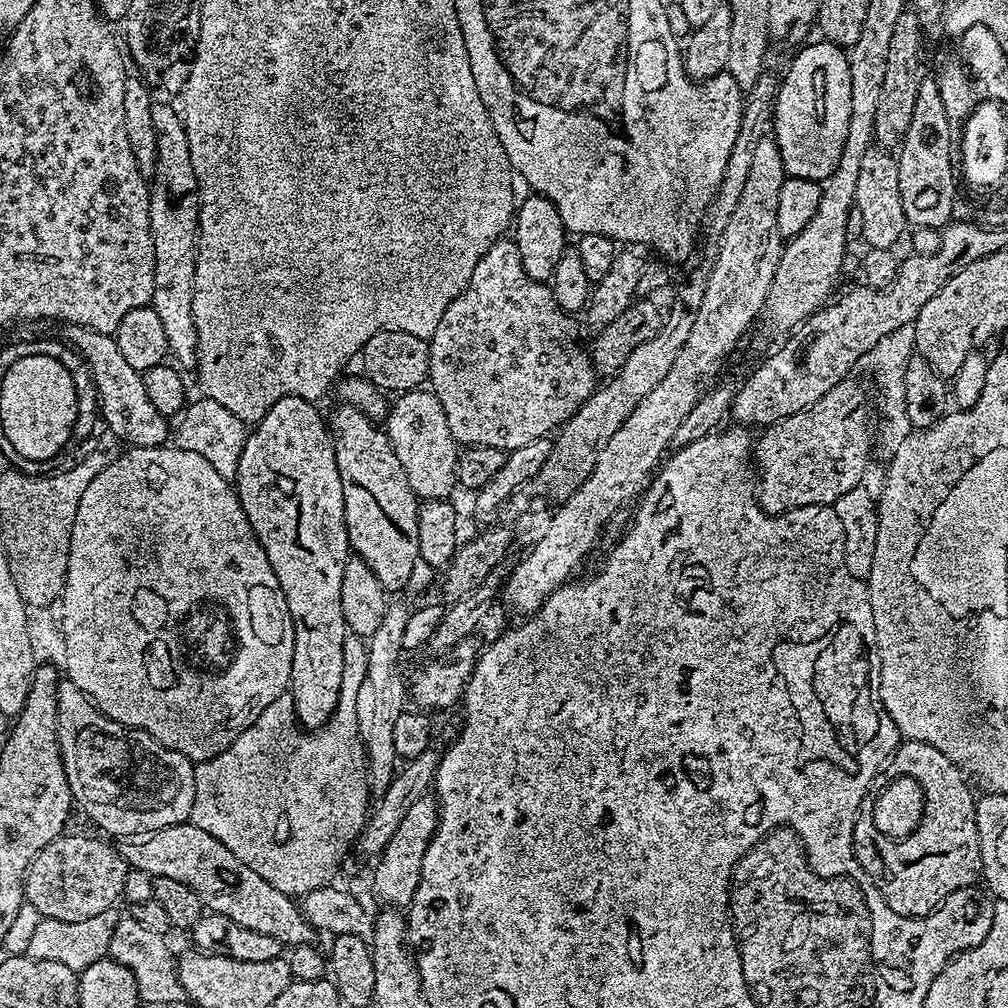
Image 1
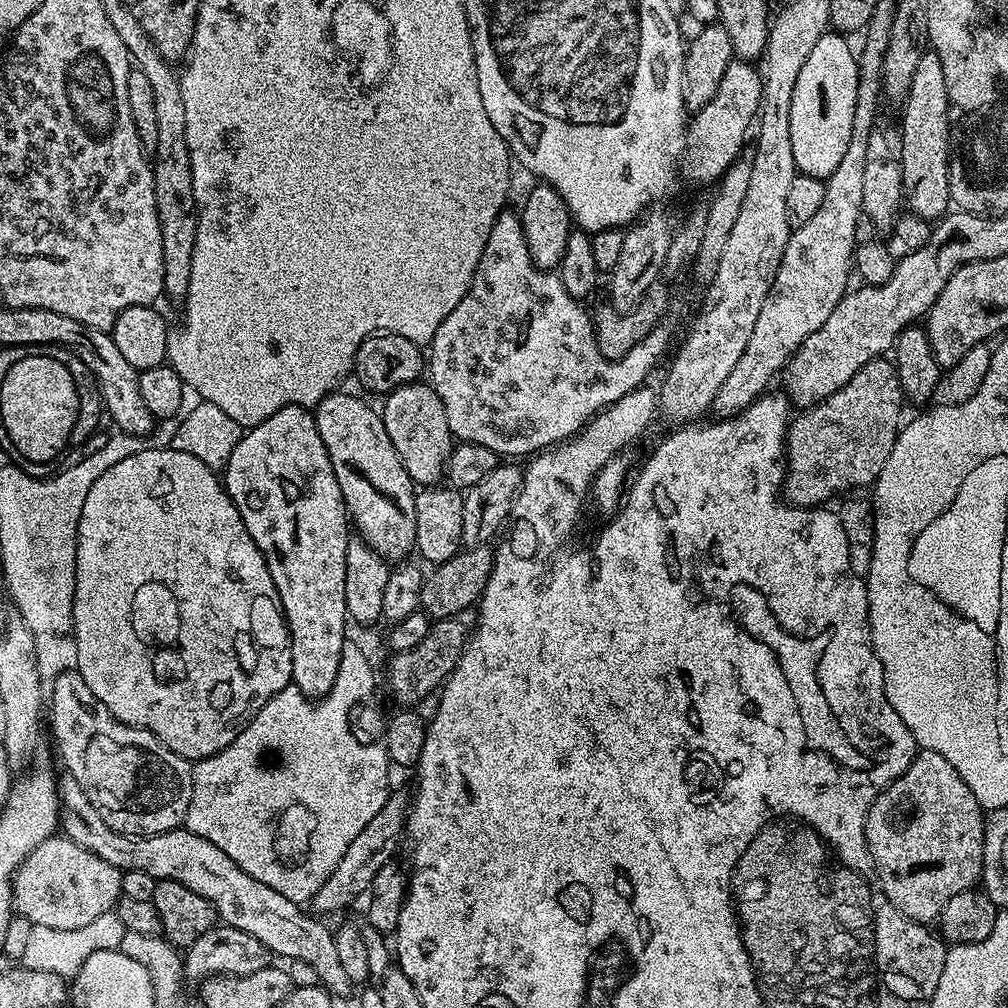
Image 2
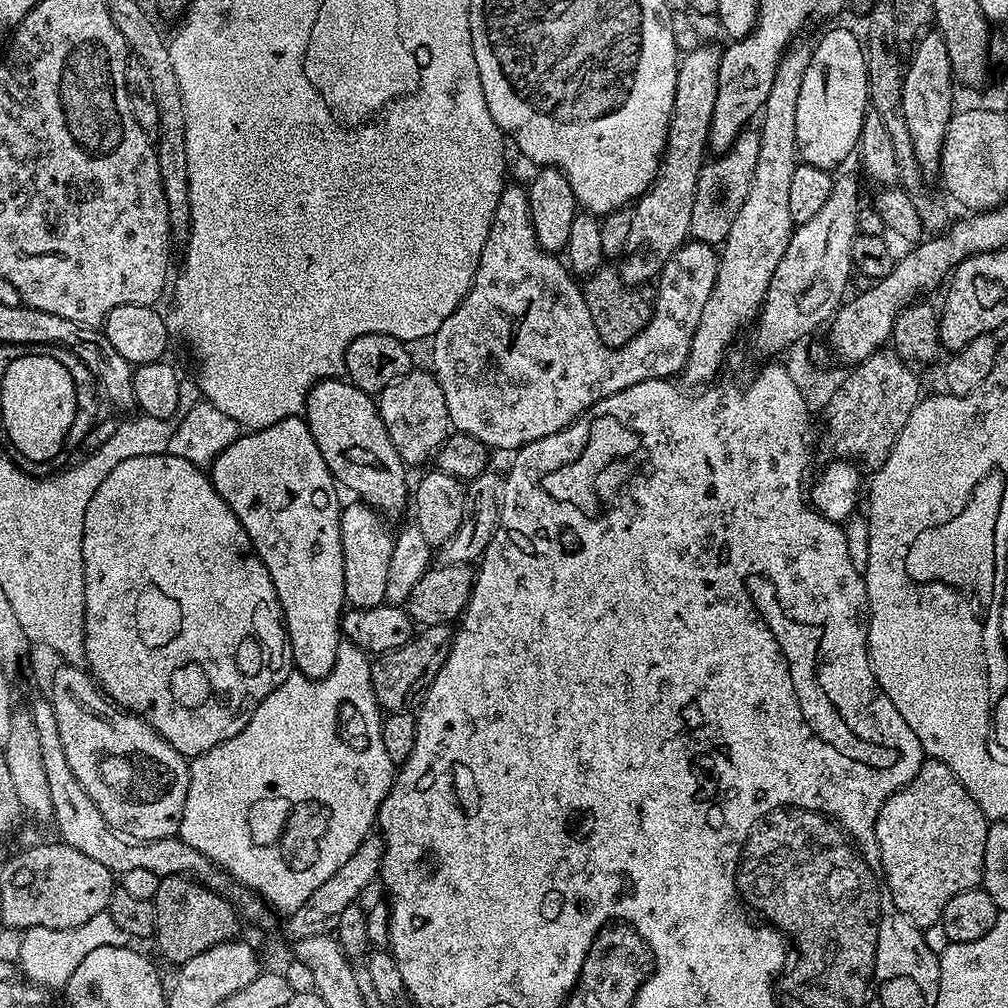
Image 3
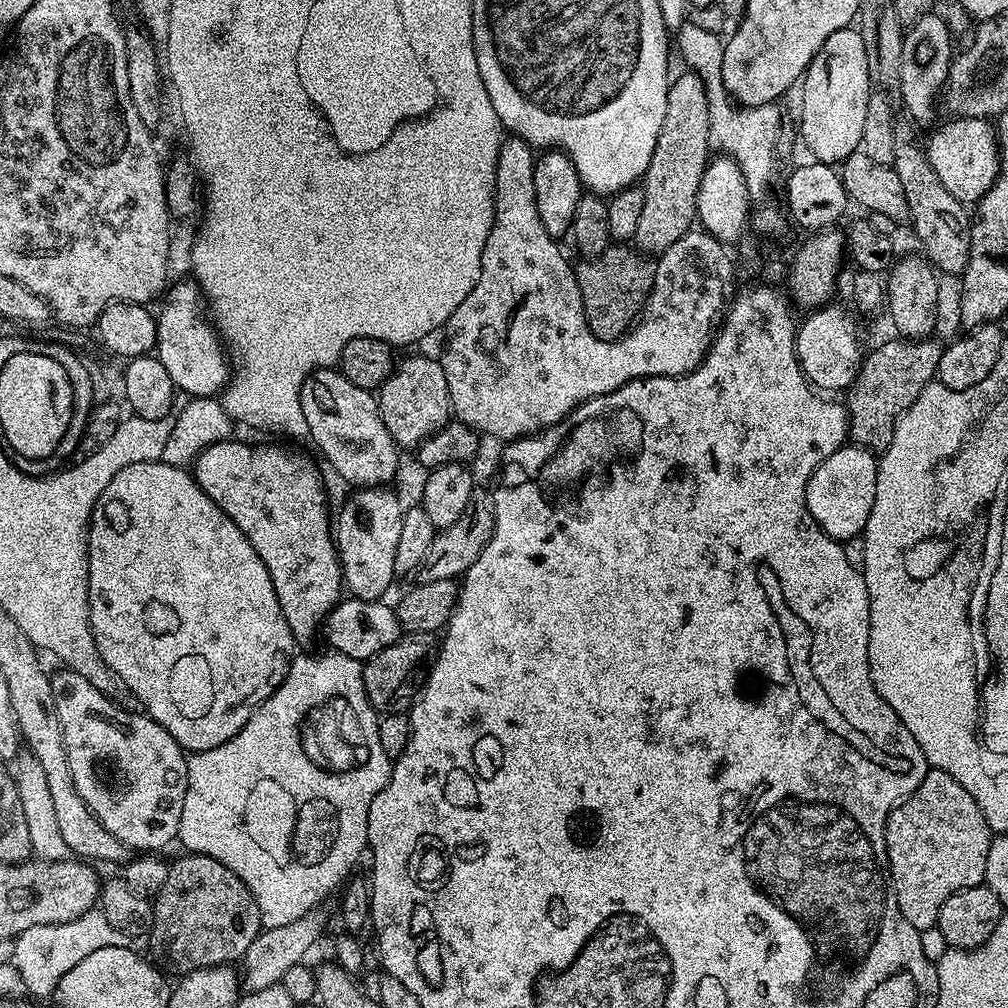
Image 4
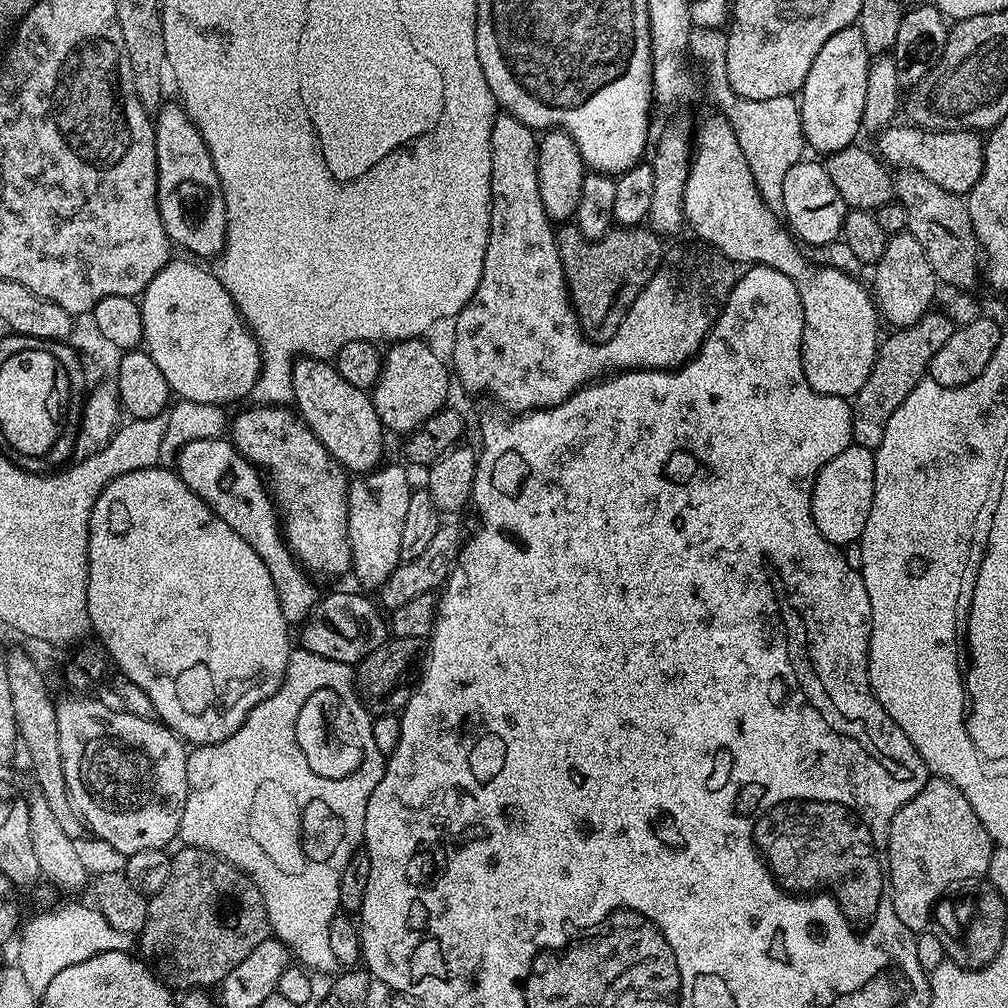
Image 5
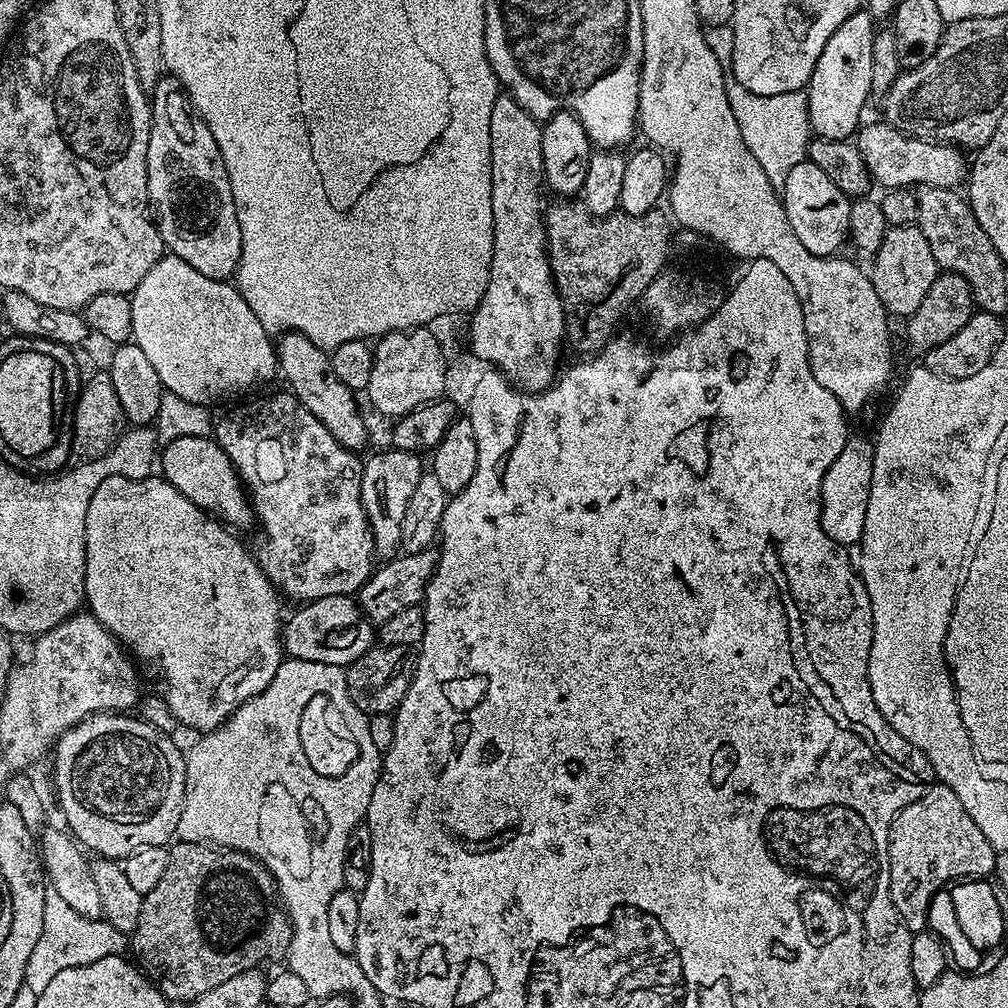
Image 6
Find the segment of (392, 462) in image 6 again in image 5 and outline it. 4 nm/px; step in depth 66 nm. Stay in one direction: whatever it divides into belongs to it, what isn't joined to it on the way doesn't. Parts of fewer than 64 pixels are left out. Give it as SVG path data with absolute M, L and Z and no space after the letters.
M381 463L371 472L357 475L348 486L348 541L352 551L350 572L353 577L356 575L361 589L380 589L402 562L402 525L410 507L414 485L408 477L409 469L403 463L388 463Z

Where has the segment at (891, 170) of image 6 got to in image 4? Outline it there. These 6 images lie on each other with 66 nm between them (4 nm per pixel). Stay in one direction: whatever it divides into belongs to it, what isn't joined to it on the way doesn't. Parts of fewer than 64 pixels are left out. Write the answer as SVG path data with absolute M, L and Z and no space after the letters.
M958 116L945 119L941 128L931 129L932 137L923 145L924 155L928 157L930 166L934 166L934 174L938 174L938 182L958 198L965 206L975 206L994 186L996 176L1000 172L1000 146L998 132L991 119L966 118Z

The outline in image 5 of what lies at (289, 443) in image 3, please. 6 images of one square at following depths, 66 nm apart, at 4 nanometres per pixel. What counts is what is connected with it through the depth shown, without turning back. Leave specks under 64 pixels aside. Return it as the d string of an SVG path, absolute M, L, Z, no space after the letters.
M221 438L190 442L176 455L174 471L180 475L182 482L194 494L198 494L198 498L202 498L211 506L214 514L218 514L218 518L222 518L222 522L226 522L226 526L230 526L230 530L234 530L234 534L238 534L238 538L250 542L254 554L258 554L258 558L262 558L262 562L266 562L266 570L270 570L270 578L274 578L274 590L278 590L278 602L282 606L282 614L288 619L289 625L296 626L303 622L311 614L312 608L317 602L318 591L316 592L315 584L317 581L301 567L296 557L292 555L292 551L288 549L285 537L282 535L281 517L278 515L278 509L266 487L266 480L260 469L255 464L251 464L232 445L231 439Z

